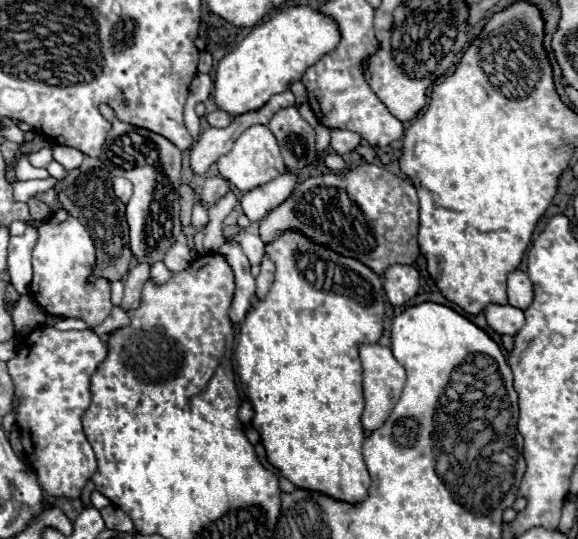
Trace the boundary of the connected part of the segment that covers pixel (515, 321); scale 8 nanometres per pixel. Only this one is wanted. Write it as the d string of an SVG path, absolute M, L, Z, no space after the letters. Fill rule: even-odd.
M490 304L486 308L486 322L488 326L496 332L496 334L510 334L516 336L518 330L524 326L524 312L506 304L506 306L498 306L498 304Z

